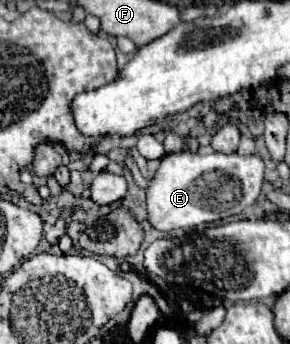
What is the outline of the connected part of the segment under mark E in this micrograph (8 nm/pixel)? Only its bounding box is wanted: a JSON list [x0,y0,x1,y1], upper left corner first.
[147,152,263,230]

